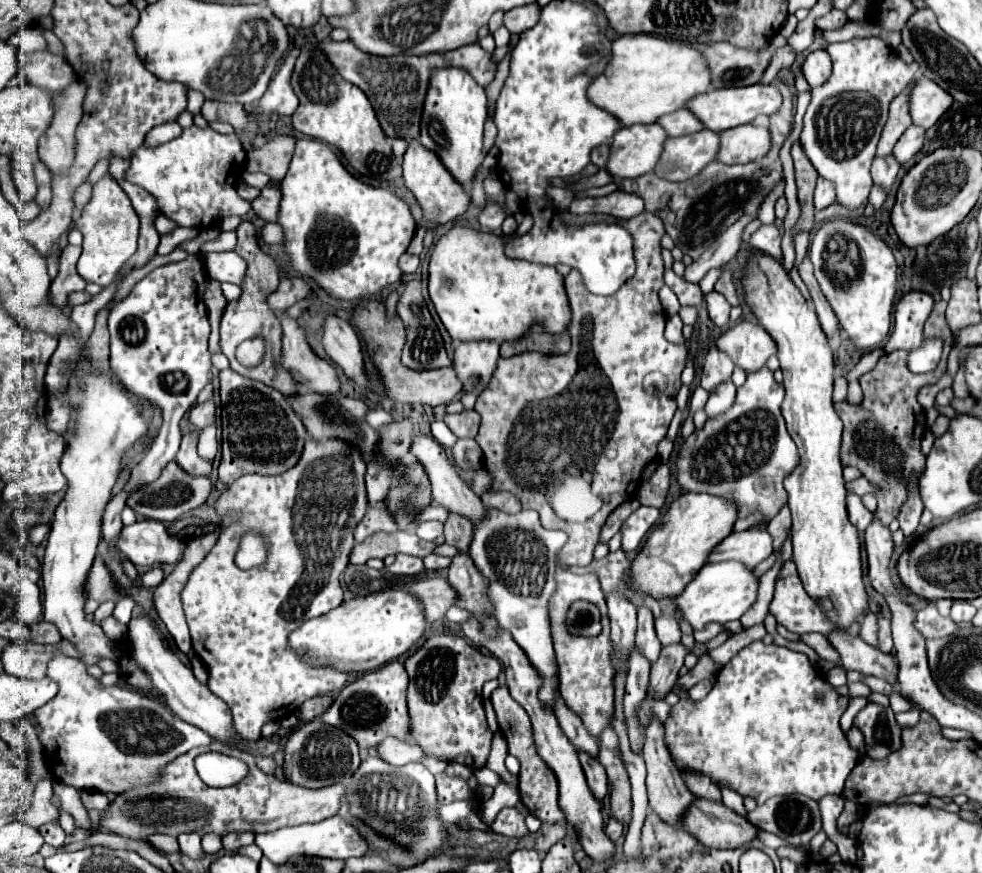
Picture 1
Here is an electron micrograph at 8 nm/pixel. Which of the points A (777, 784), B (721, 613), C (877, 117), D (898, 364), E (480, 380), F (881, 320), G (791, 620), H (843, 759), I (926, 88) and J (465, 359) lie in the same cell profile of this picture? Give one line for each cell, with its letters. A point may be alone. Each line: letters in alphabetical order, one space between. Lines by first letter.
A H
B
C
D
E J
F
G
I

